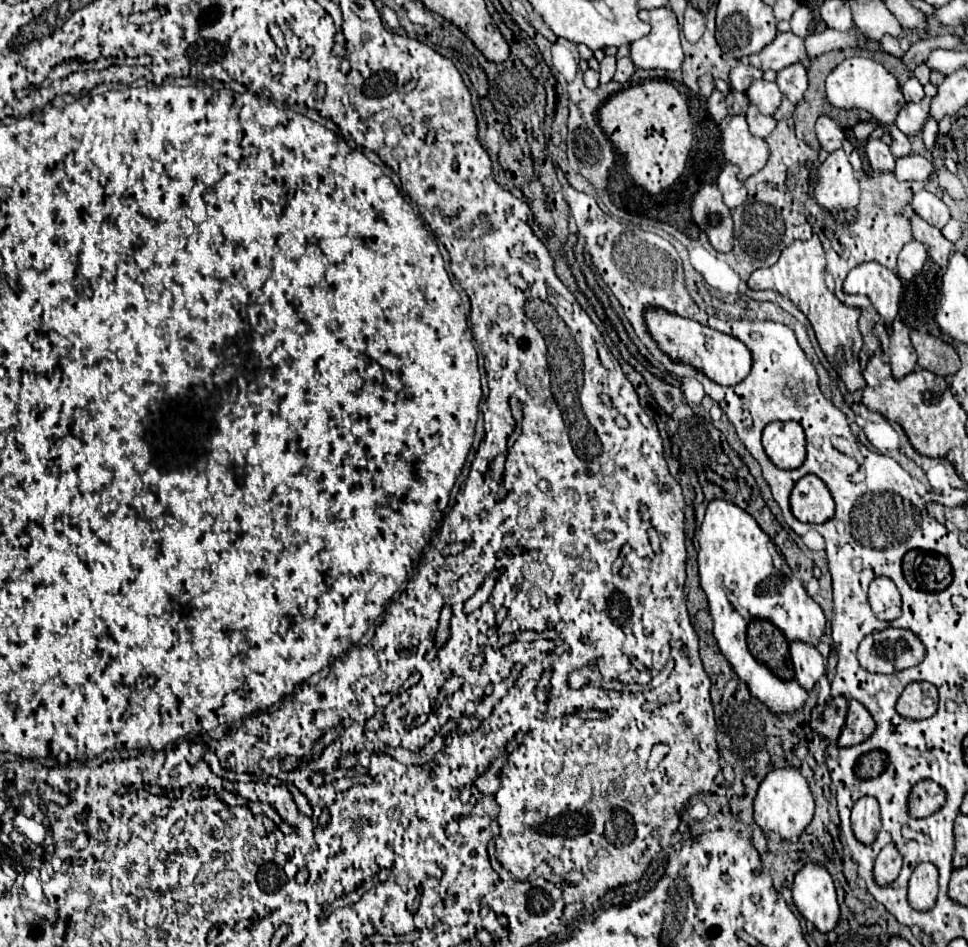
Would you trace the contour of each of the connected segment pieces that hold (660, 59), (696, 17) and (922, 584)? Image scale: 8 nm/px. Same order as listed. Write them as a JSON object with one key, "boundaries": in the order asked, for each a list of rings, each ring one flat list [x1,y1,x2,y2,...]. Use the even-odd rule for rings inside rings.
{"boundaries":[[[670,7,638,13,644,23,652,27,648,37,630,43,630,59,640,69,676,71,684,61,680,47,680,27]],[[688,5,686,13,684,13,684,25,682,25,684,37,686,37,690,43,696,43,696,41,702,37,704,27,706,27,706,25,704,25,702,15,700,15,694,7,690,7,690,5]],[[914,549,902,559,902,571,912,589,942,591,950,585,952,573,948,561,932,551]]]}

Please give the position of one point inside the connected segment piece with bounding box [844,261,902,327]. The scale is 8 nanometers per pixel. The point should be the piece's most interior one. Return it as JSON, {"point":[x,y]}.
{"point":[882,287]}

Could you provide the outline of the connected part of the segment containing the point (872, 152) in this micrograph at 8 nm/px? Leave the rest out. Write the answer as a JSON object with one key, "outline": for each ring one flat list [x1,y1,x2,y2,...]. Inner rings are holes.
{"outline":[[868,139,864,143,864,151,866,151,868,163,872,169,894,171,894,157,892,157,890,147,886,143,882,143,880,139]]}

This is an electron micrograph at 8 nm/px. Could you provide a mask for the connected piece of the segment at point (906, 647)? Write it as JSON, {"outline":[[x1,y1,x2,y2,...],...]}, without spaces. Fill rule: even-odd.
{"outline":[[888,627,880,633,866,635,858,647,858,661,870,673,896,673,908,667,918,665,924,659,924,645,920,639,908,629,894,629]]}

